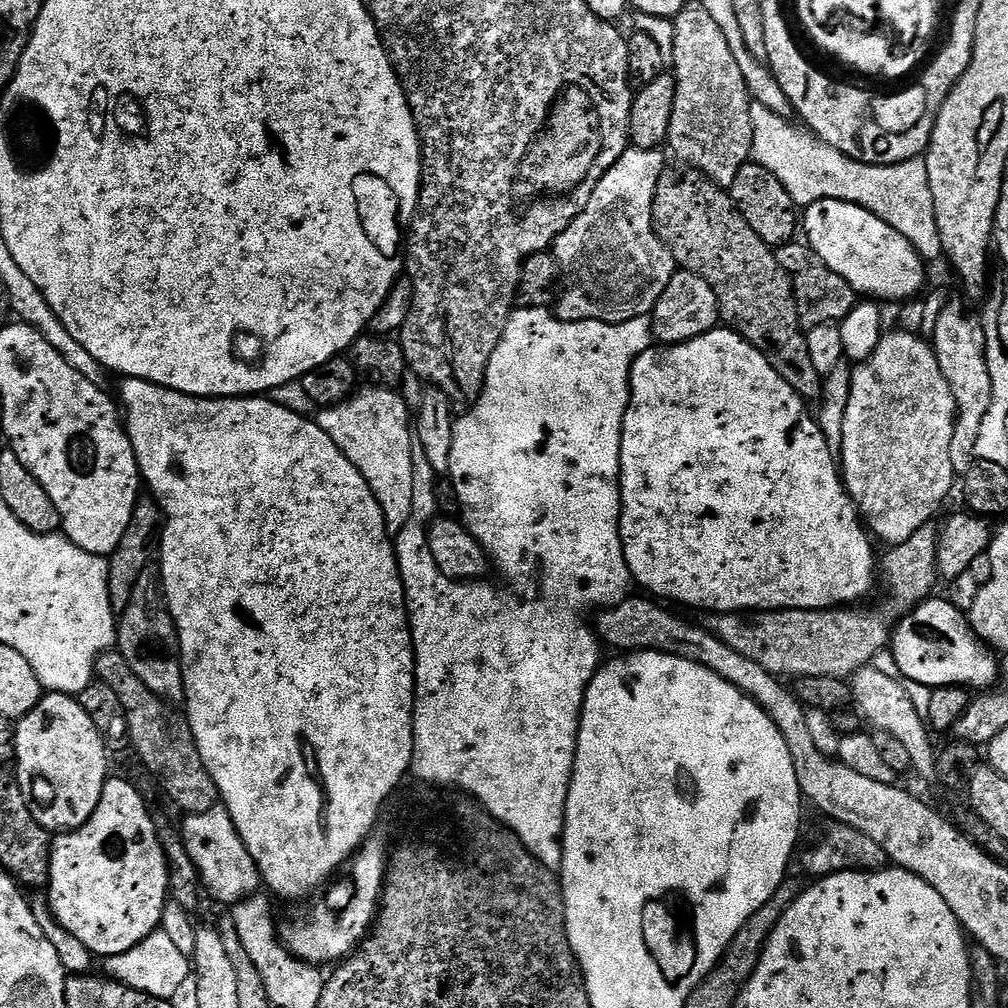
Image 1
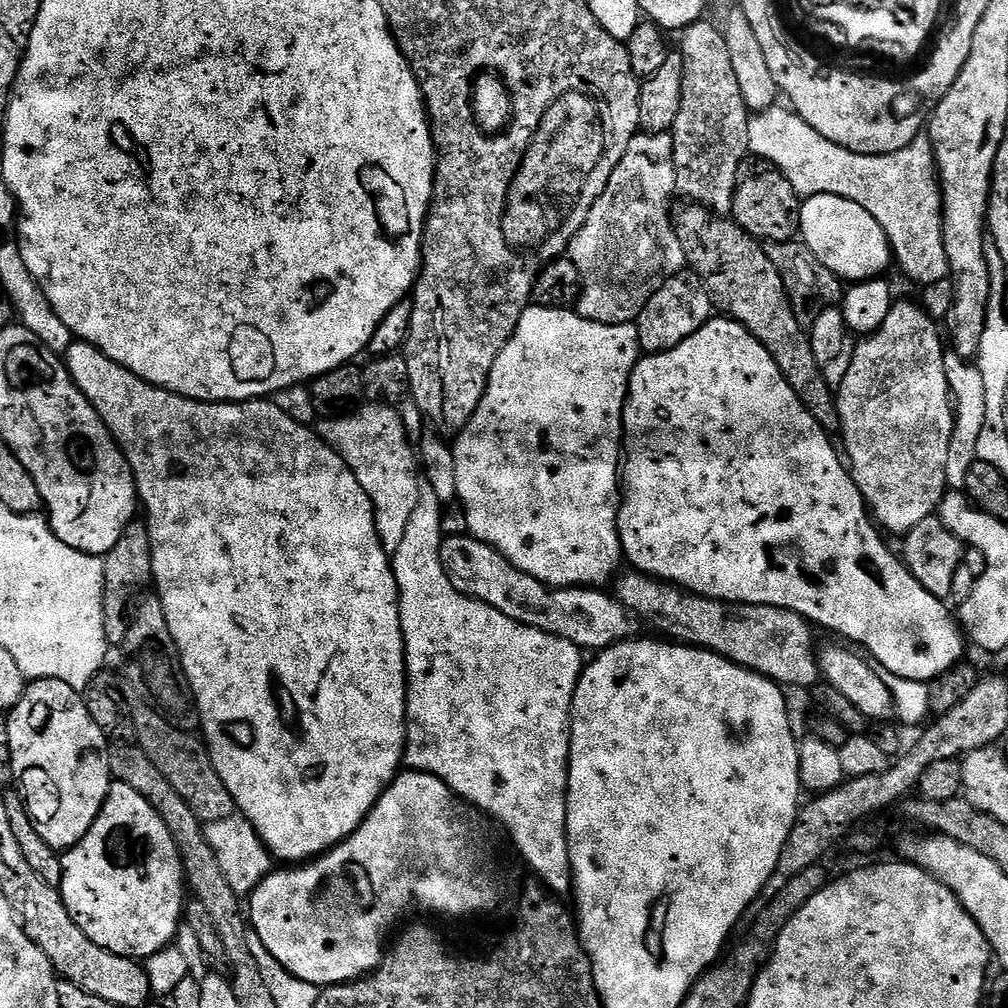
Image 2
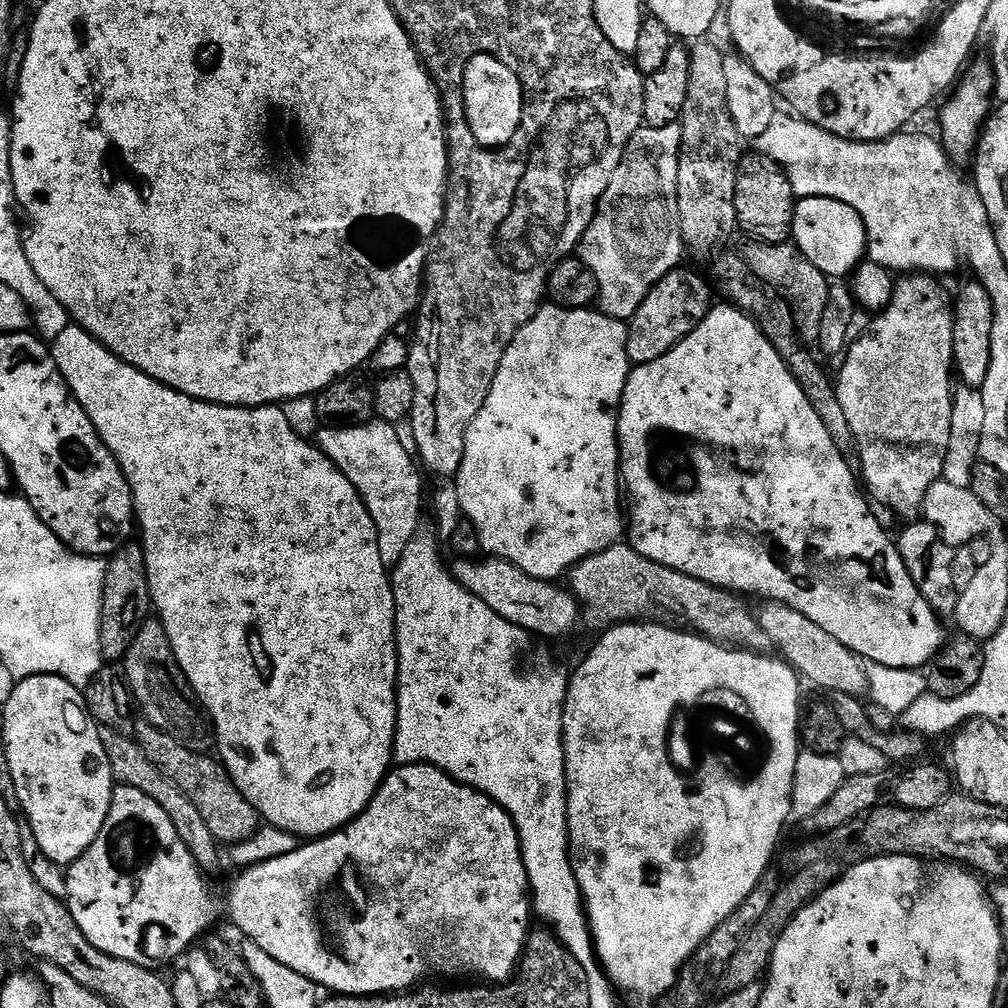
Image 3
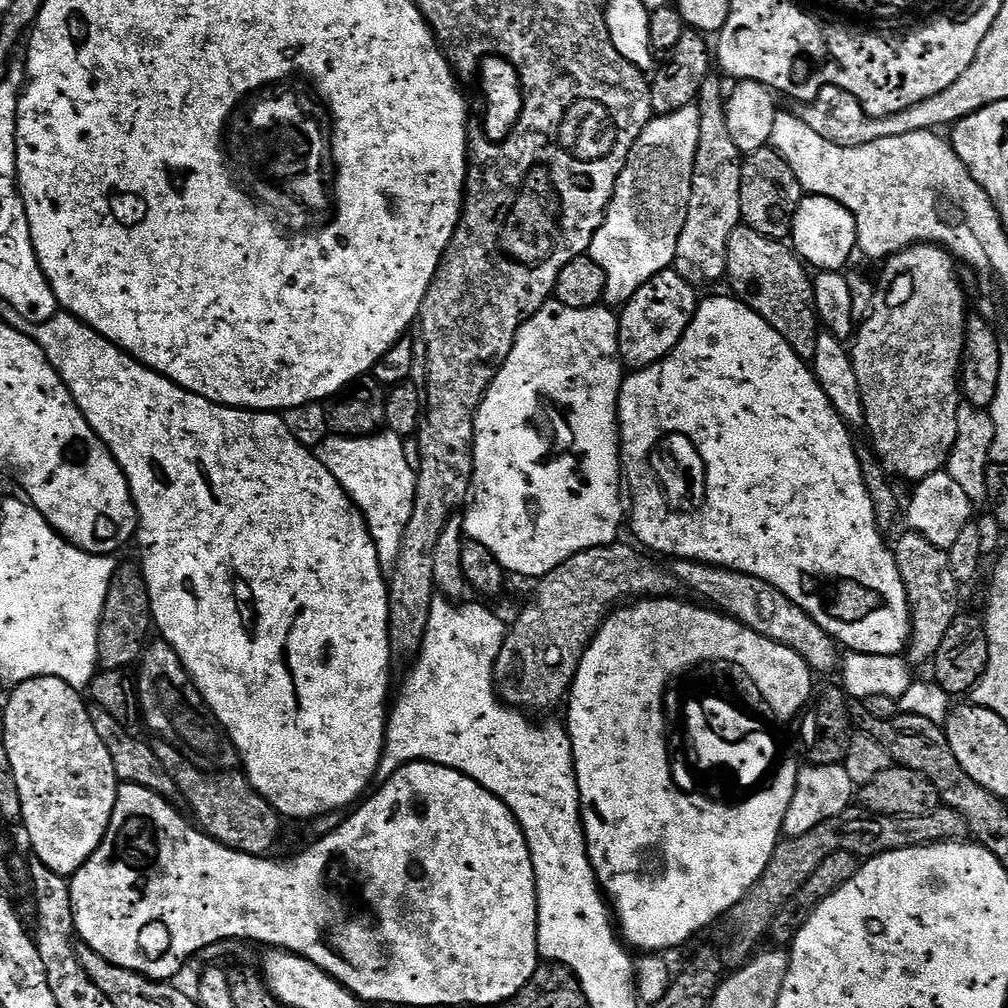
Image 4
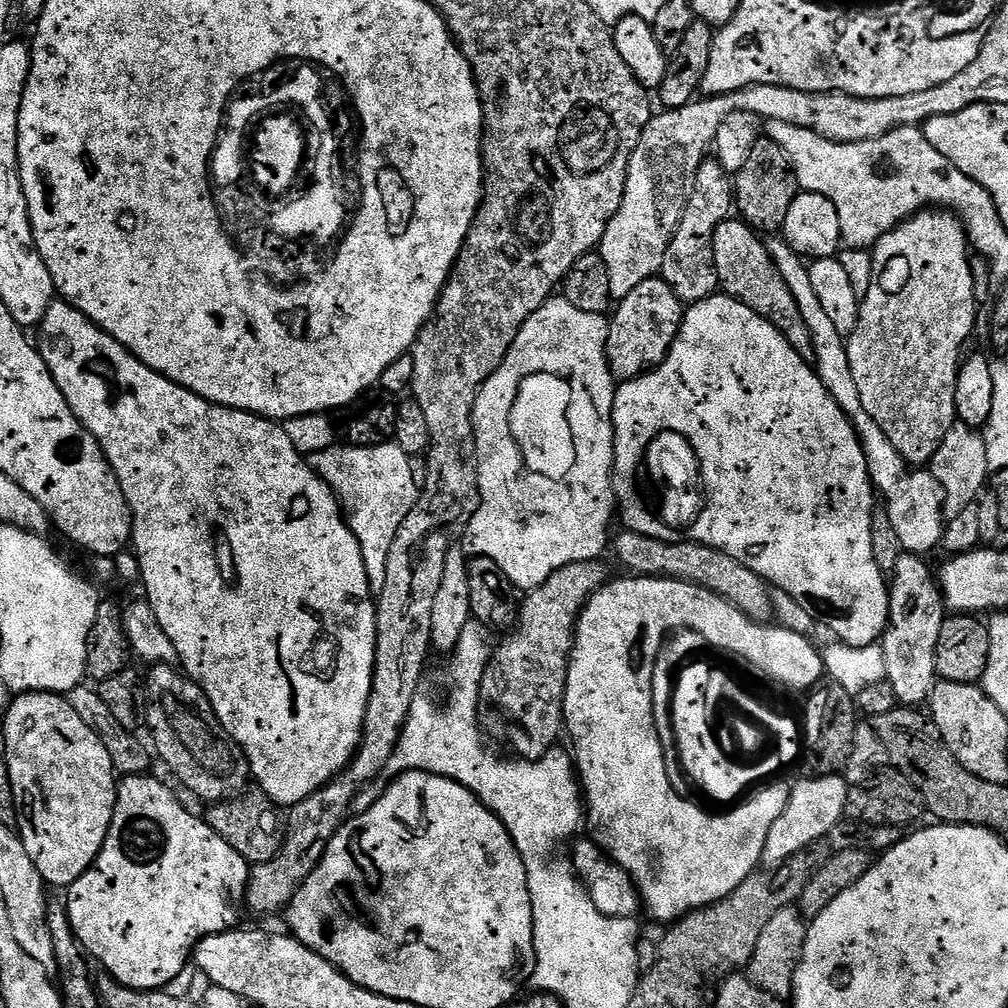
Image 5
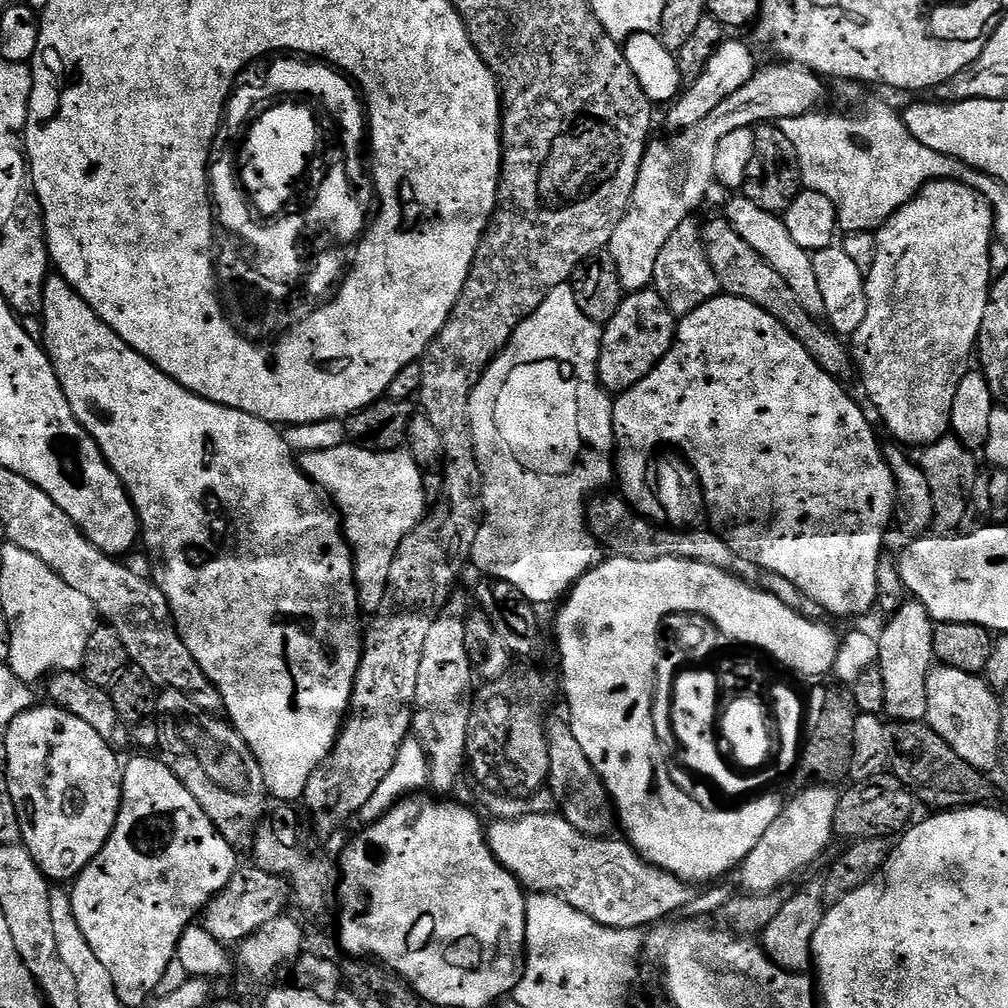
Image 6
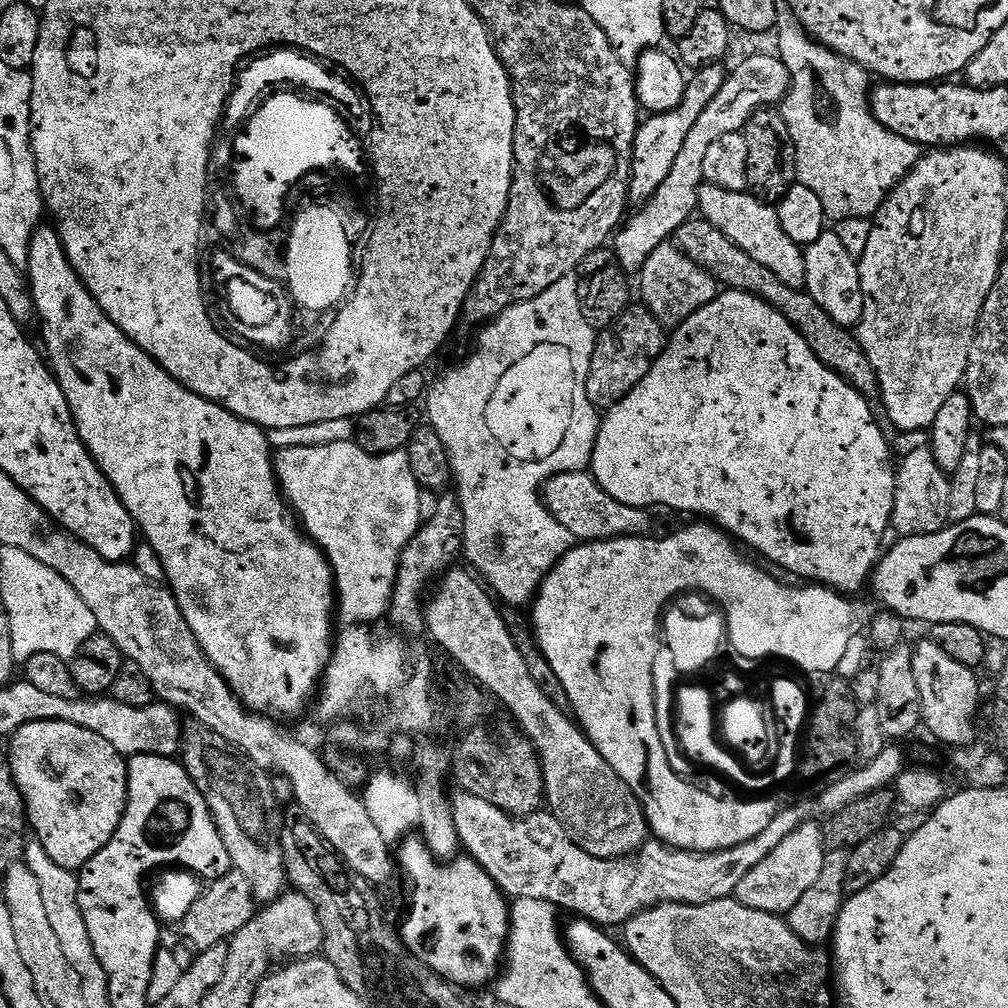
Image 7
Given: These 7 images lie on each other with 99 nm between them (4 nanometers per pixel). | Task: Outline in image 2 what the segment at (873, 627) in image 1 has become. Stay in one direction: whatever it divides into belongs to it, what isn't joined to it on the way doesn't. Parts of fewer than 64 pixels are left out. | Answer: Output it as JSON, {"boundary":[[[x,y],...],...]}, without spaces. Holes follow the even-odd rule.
{"boundary":[[[621,571],[615,581],[616,599],[643,623],[645,620],[658,631],[665,632],[660,633],[665,637],[727,656],[733,664],[759,672],[781,686],[793,684],[796,688],[808,690],[821,679],[818,652],[812,649],[813,625],[797,612],[778,606],[731,604],[706,598],[666,580],[647,576],[645,572],[627,571]]]}

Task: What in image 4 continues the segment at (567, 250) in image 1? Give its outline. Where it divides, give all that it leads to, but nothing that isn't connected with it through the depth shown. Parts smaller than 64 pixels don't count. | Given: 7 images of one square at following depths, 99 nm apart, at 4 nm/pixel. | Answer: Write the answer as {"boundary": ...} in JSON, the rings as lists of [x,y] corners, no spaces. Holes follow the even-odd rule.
{"boundary":[[[691,104],[682,110],[674,110],[674,114],[653,118],[634,142],[626,158],[626,166],[620,171],[620,177],[614,186],[612,201],[608,204],[608,211],[604,213],[602,226],[594,234],[592,245],[586,249],[587,255],[598,262],[598,266],[602,266],[606,274],[603,298],[605,305],[627,304],[642,286],[646,286],[646,282],[650,282],[650,278],[654,278],[654,274],[667,272],[675,265],[678,238],[682,234],[690,202],[694,158],[698,154],[699,121],[700,109],[696,104]]]}

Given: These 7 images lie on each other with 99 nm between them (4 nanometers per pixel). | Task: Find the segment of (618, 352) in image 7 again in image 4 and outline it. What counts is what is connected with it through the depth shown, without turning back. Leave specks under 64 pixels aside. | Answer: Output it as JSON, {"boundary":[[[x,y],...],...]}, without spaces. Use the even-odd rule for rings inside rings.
{"boundary":[[[675,270],[659,272],[619,309],[618,350],[620,363],[625,369],[648,368],[672,353],[696,313],[696,292],[694,285],[686,282]]]}

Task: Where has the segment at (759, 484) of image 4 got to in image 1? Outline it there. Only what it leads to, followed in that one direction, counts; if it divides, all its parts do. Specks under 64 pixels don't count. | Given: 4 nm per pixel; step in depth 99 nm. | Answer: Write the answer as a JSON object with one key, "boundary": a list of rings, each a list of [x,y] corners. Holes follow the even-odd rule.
{"boundary":[[[717,326],[712,331],[702,334],[693,340],[687,340],[681,344],[667,346],[653,346],[632,363],[632,383],[628,393],[628,409],[624,415],[622,426],[622,442],[620,443],[620,537],[624,547],[624,557],[628,563],[628,569],[632,571],[633,581],[641,584],[648,593],[661,601],[673,600],[676,604],[685,604],[688,608],[701,608],[704,614],[719,614],[721,612],[763,612],[778,608],[834,608],[837,606],[852,606],[860,600],[872,588],[872,583],[878,580],[878,556],[872,553],[873,541],[862,523],[859,511],[852,503],[847,488],[844,486],[841,469],[838,467],[837,457],[830,454],[830,446],[826,446],[826,438],[822,434],[817,417],[807,412],[806,401],[785,382],[770,366],[768,359],[764,357],[748,340],[743,340],[737,332],[733,332],[727,326]],[[929,598],[922,604],[911,609],[910,614],[905,615],[897,623],[890,641],[892,657],[896,659],[896,665],[900,676],[904,680],[912,680],[916,684],[924,684],[927,688],[945,688],[951,684],[959,684],[969,690],[988,690],[995,685],[998,679],[998,660],[972,631],[965,613],[950,605],[947,599]]]}

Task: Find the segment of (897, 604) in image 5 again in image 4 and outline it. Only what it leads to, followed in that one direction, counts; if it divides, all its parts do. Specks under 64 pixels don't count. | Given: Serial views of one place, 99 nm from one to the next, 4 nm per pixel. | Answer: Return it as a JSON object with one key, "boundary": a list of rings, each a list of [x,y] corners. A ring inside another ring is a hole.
{"boundary":[[[911,530],[905,531],[905,536],[900,536],[892,548],[892,556],[896,559],[898,574],[904,583],[906,598],[908,599],[908,613],[912,615],[912,635],[908,637],[906,656],[913,664],[927,665],[935,657],[938,646],[947,638],[952,625],[957,623],[960,612],[960,592],[958,583],[951,573],[948,553],[945,549],[934,546],[925,536],[919,536]]]}

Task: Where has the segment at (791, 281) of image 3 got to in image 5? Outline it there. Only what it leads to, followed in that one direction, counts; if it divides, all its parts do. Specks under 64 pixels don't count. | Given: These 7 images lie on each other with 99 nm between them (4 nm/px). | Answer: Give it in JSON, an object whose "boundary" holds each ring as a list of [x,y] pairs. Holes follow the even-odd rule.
{"boundary":[[[726,219],[718,226],[718,230],[714,230],[714,266],[720,279],[719,291],[723,295],[733,296],[735,300],[750,306],[750,310],[769,320],[783,334],[786,342],[798,350],[802,359],[815,361],[810,326],[806,326],[806,321],[802,319],[802,310],[798,310],[798,302],[794,294],[790,294],[790,286],[778,272],[767,243],[743,220]]]}

